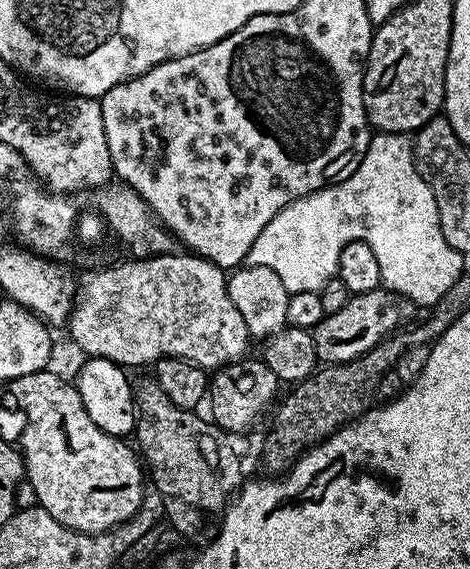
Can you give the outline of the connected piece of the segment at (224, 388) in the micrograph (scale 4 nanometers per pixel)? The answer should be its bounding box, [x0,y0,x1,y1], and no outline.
[207,356,281,436]

